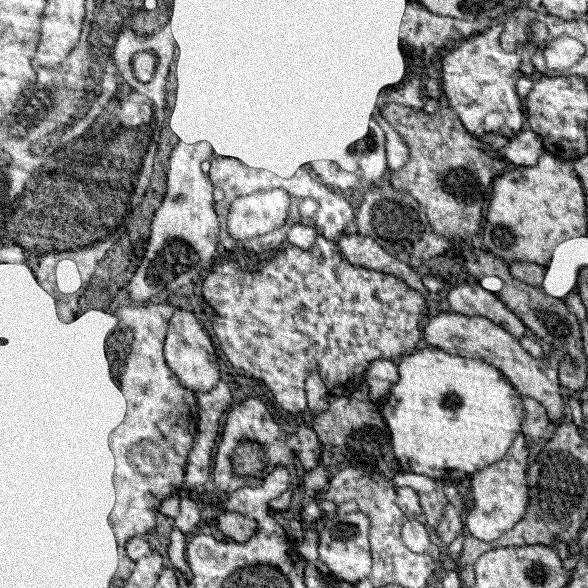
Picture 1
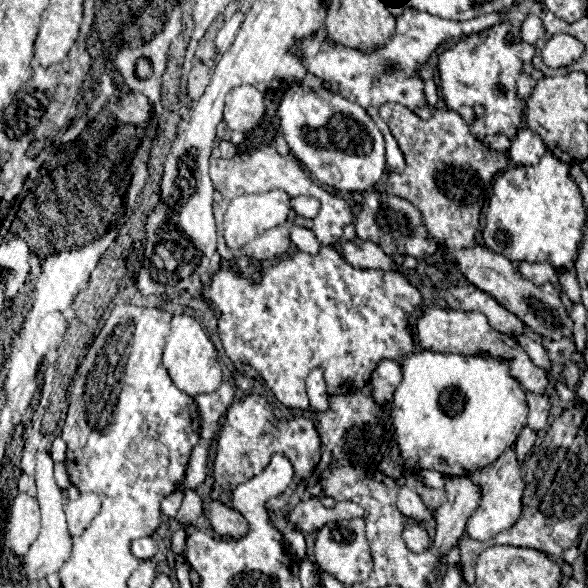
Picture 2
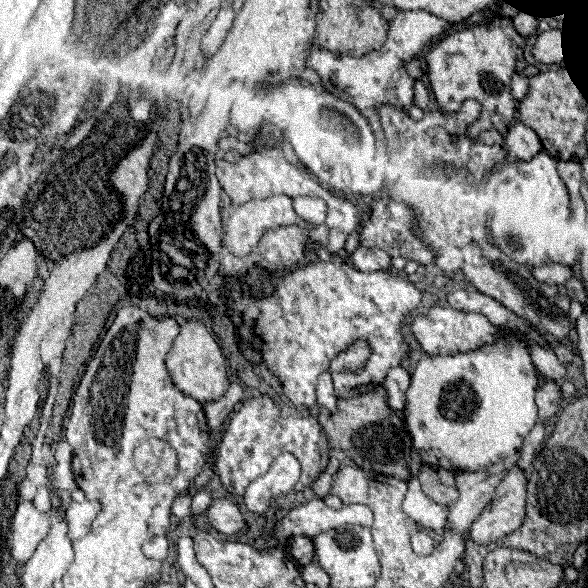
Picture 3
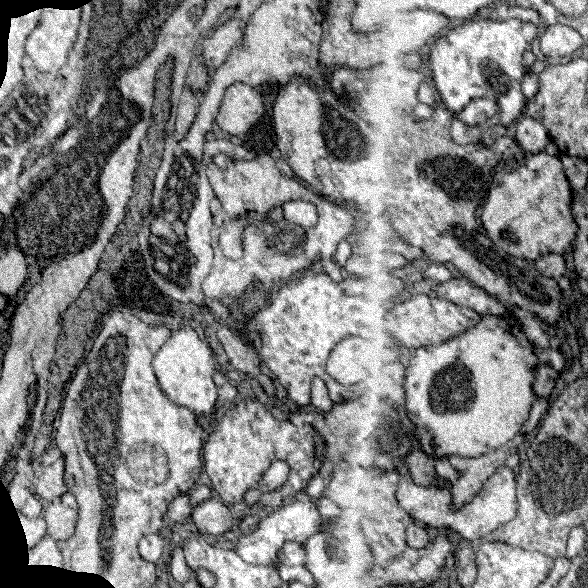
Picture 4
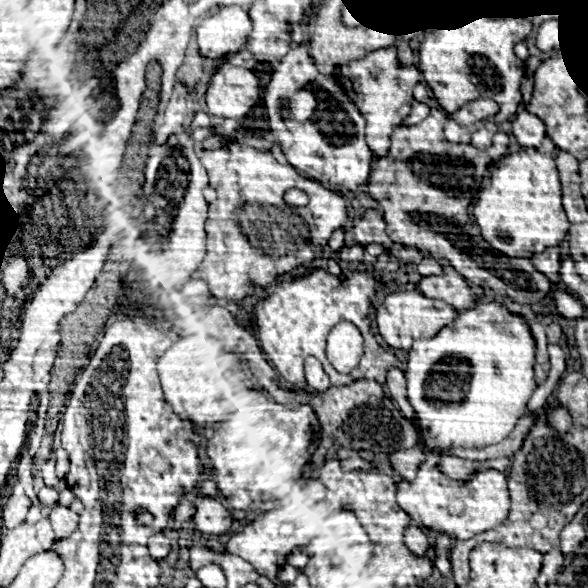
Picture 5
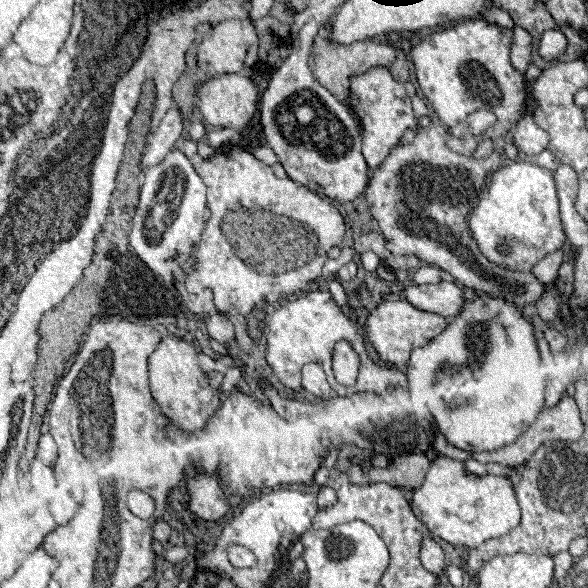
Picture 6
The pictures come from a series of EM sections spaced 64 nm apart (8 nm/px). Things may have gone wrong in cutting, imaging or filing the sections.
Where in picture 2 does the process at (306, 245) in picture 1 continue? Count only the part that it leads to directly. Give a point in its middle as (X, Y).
(305, 239)

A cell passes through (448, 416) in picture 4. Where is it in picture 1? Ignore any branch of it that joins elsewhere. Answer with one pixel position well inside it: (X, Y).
(449, 416)

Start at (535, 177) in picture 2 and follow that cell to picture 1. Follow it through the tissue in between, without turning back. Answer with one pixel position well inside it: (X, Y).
(538, 215)

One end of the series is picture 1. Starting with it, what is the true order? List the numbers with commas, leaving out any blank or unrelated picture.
1, 2, 3, 4, 5, 6

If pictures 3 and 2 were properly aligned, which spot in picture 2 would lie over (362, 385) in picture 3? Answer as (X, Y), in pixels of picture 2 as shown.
(355, 382)

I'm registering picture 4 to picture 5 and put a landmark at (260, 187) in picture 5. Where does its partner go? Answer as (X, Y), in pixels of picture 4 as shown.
(264, 202)

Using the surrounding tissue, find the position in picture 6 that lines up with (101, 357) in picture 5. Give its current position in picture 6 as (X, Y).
(90, 350)

